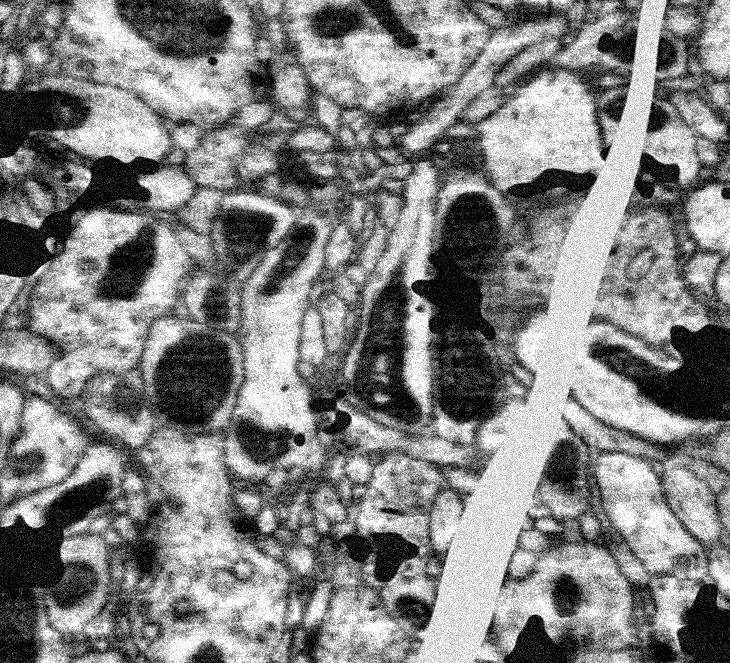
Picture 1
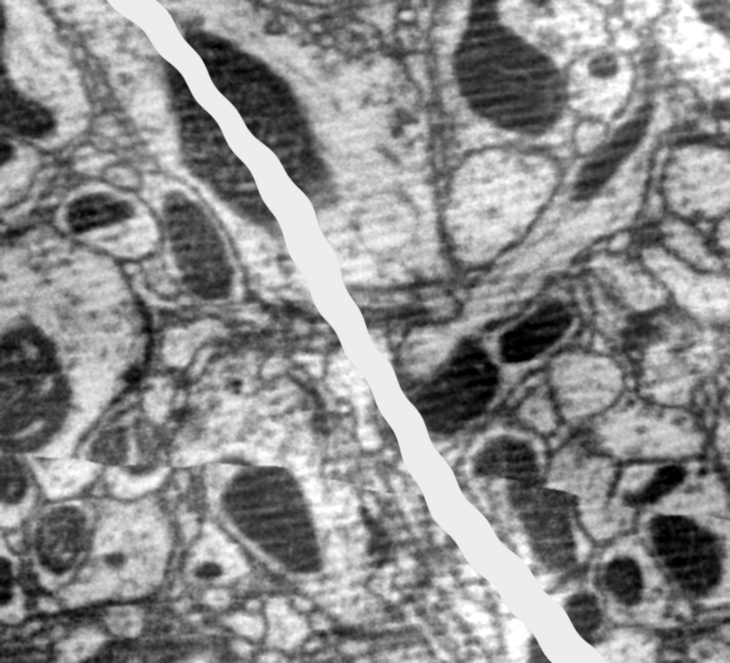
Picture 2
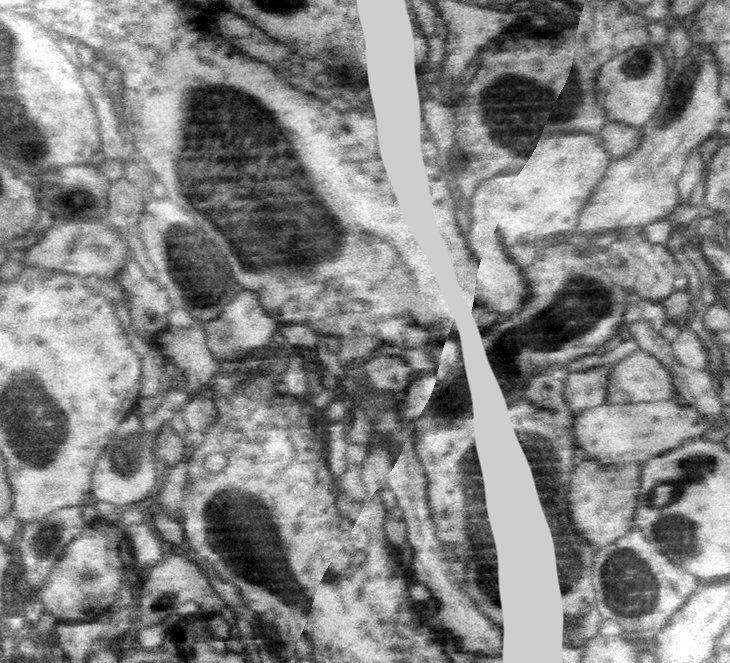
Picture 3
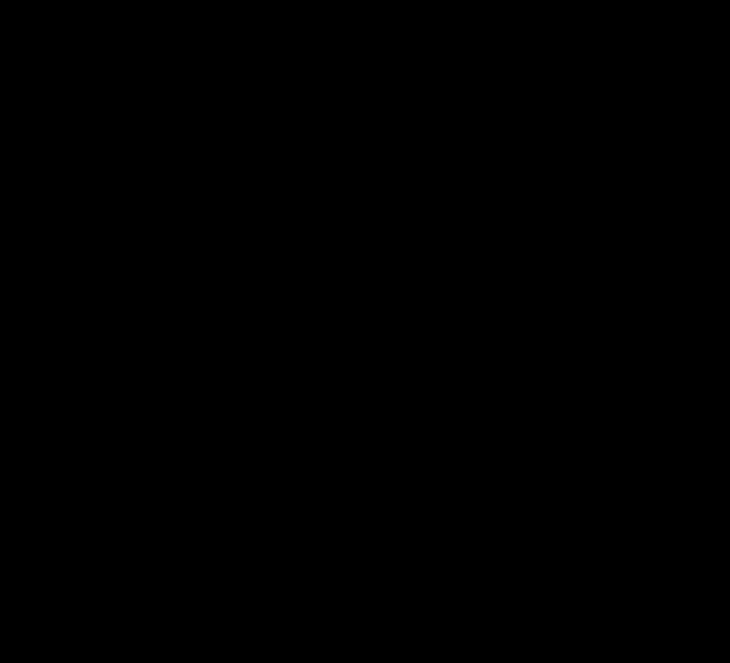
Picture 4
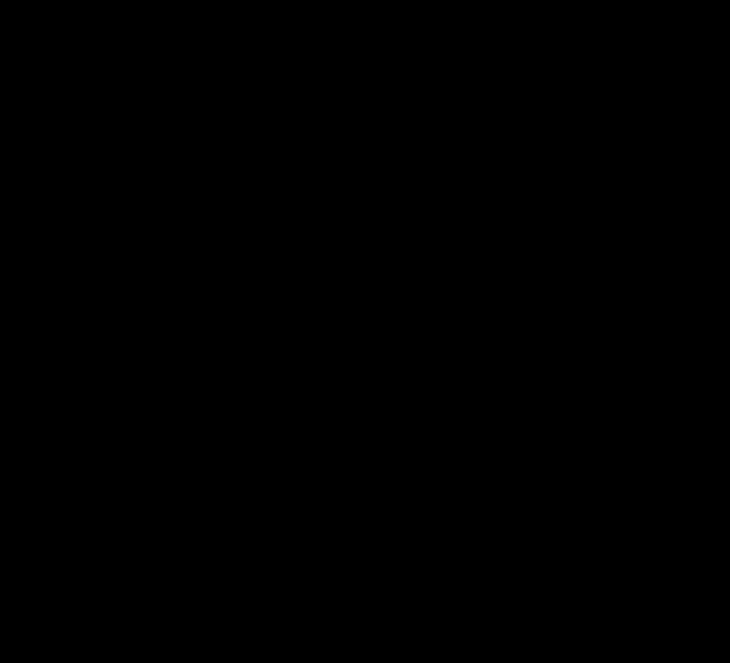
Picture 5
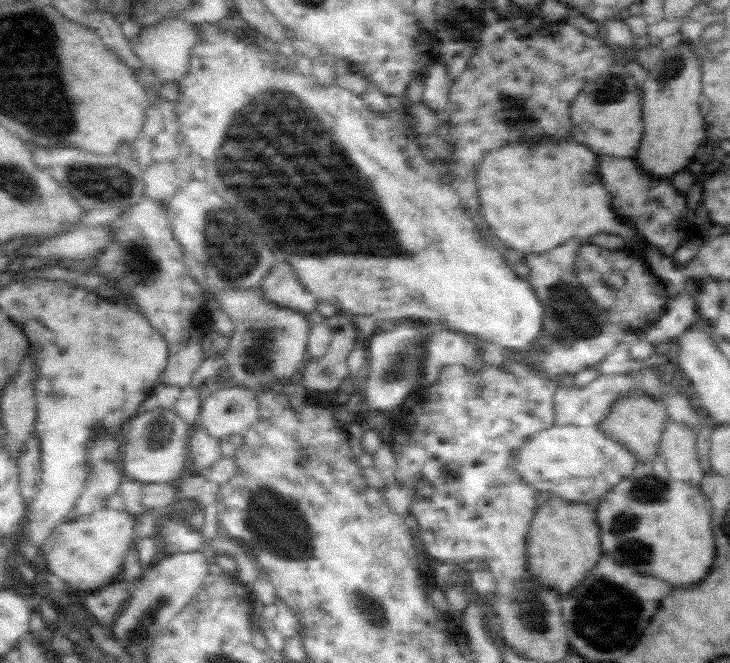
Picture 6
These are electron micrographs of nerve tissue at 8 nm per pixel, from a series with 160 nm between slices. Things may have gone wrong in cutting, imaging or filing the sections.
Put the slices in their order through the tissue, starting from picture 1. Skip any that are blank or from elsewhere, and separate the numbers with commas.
1, 6, 3, 2

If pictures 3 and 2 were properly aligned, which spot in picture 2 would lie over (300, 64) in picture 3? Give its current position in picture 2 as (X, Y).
(319, 33)

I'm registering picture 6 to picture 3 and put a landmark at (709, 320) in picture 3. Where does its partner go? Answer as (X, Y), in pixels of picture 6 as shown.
(688, 341)

